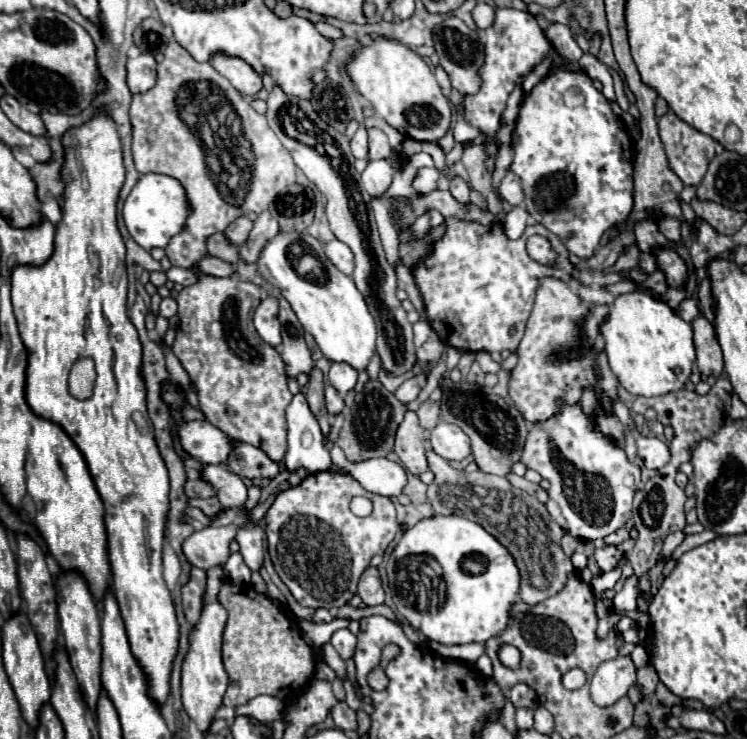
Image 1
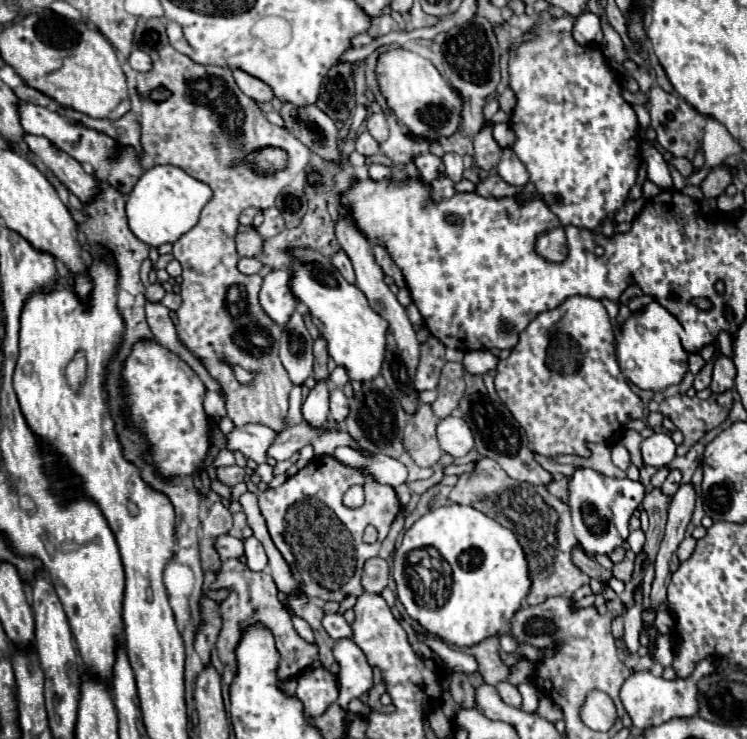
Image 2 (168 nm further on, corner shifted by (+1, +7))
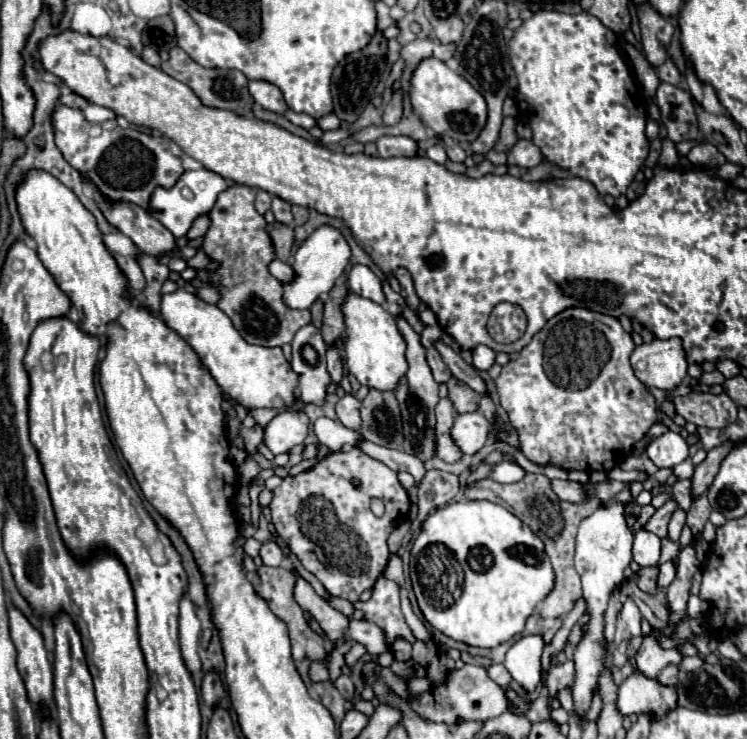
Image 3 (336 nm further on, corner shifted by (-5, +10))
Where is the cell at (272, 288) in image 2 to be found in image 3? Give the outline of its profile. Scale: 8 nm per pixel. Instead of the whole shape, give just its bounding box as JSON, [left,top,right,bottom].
[282,226,350,310]

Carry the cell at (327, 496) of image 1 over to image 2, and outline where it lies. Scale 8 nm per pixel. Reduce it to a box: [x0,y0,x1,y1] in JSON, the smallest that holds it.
[258,455,400,601]

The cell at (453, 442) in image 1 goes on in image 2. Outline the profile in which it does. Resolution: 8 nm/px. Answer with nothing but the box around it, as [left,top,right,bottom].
[438,417,474,457]

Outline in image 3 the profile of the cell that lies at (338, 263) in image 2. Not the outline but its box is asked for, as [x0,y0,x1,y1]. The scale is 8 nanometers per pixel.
[346,264,386,304]

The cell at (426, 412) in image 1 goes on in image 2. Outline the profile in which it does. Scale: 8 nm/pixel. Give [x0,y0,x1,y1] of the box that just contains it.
[432,363,464,417]

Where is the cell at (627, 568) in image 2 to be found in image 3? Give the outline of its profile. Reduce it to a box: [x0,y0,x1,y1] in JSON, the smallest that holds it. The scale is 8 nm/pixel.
[634,568,658,594]

